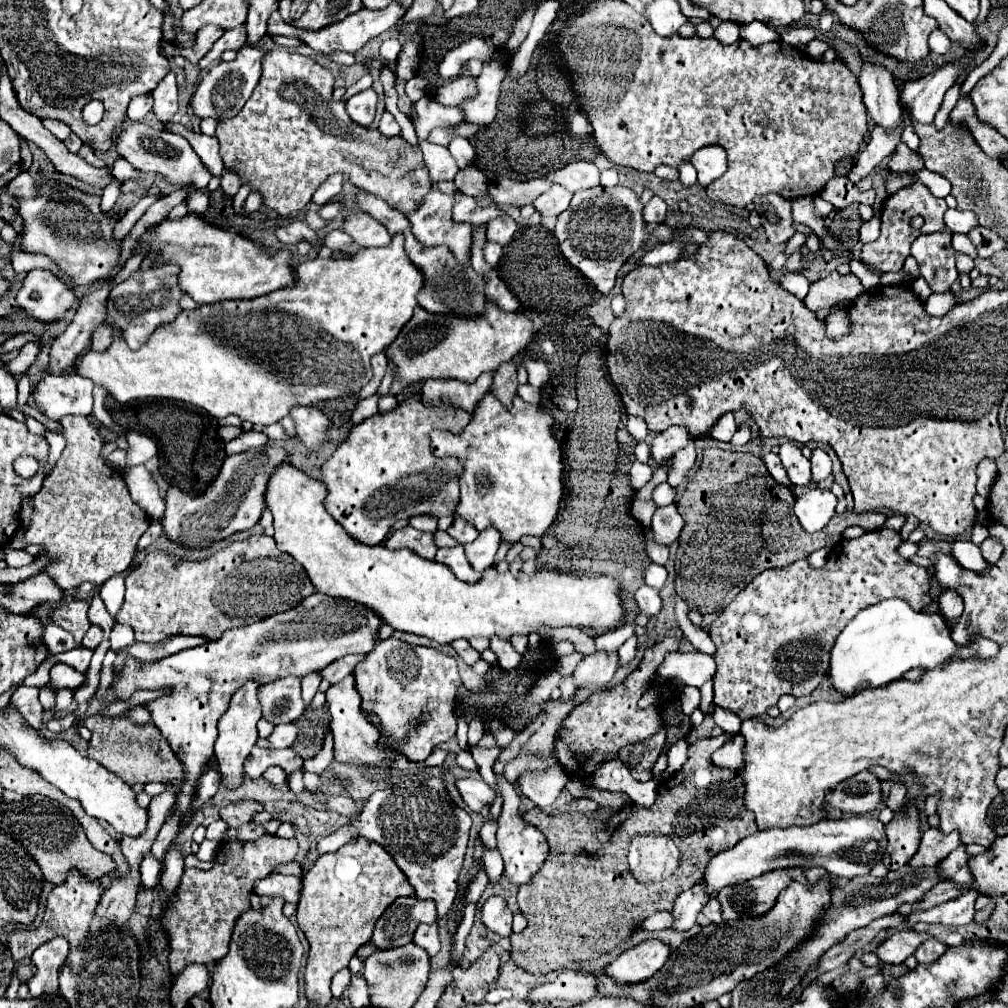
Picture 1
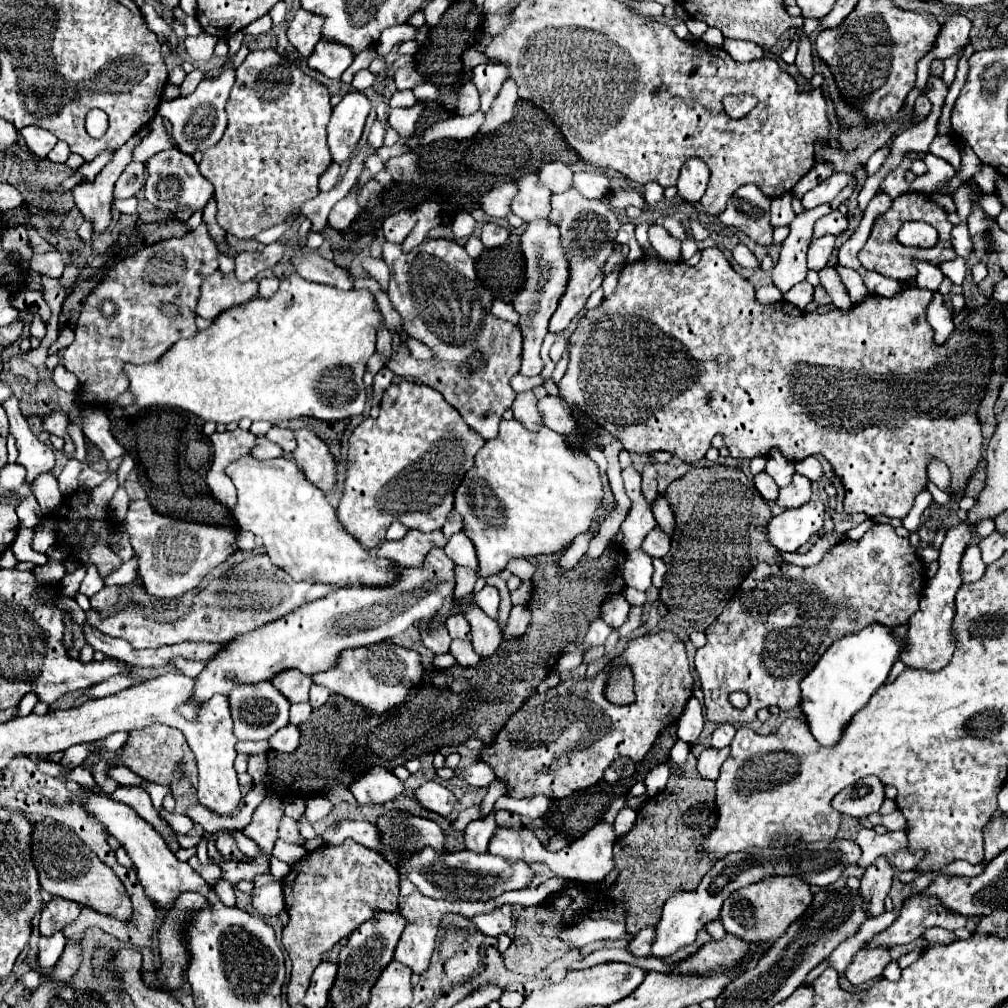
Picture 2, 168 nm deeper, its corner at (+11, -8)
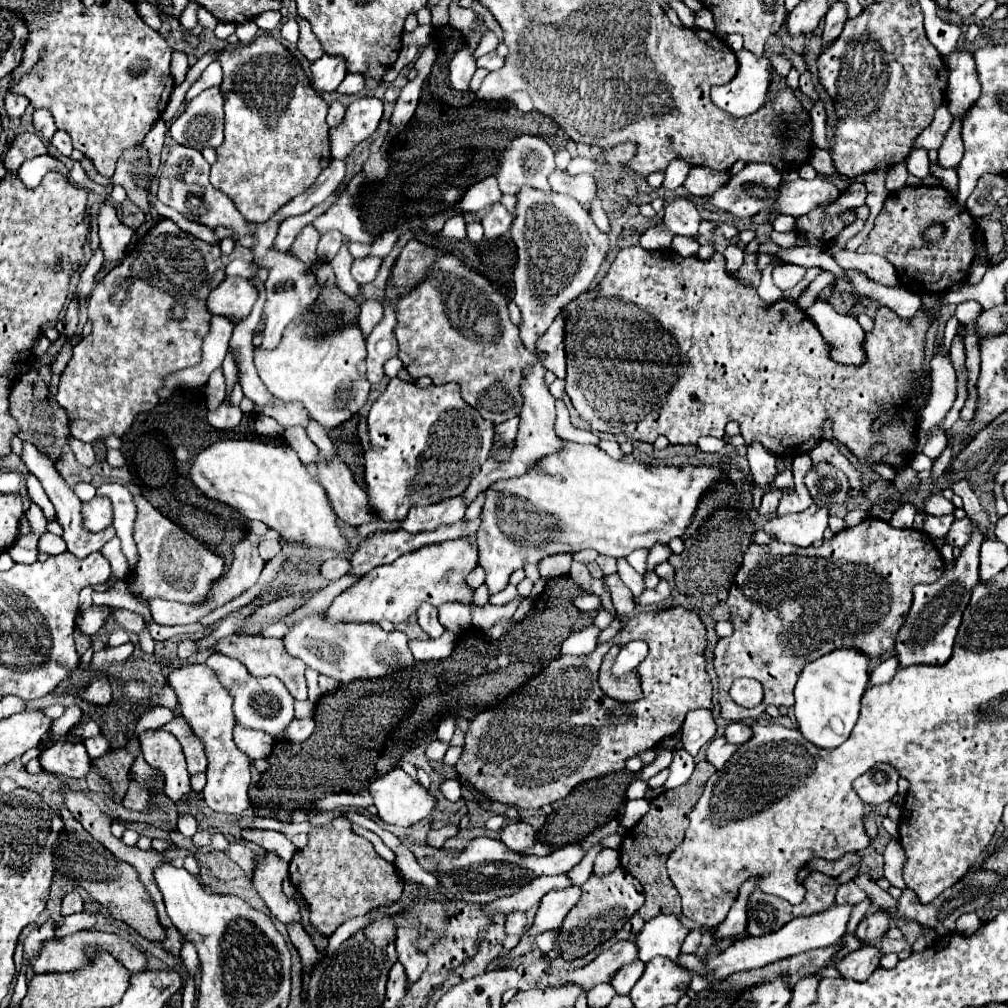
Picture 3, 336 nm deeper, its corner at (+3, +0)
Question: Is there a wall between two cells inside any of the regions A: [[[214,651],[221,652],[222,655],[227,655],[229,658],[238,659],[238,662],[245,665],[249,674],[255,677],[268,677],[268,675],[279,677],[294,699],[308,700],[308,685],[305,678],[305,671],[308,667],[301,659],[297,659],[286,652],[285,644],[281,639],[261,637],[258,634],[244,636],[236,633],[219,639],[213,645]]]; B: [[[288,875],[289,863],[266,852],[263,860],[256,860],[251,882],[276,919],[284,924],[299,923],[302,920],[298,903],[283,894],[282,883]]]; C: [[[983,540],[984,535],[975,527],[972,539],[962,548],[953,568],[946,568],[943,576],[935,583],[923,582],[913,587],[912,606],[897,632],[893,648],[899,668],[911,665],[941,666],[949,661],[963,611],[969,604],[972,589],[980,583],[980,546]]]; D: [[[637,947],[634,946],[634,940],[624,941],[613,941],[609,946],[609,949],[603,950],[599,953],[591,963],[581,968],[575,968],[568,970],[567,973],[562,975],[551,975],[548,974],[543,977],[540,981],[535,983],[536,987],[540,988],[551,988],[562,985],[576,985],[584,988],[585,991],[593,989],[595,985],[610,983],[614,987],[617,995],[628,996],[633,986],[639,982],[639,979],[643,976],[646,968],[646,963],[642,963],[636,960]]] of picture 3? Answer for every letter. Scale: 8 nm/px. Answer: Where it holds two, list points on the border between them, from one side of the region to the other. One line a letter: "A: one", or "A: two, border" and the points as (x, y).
A: one
B: one
C: one
D: two, border (635, 960), (622, 965), (610, 979), (610, 982)

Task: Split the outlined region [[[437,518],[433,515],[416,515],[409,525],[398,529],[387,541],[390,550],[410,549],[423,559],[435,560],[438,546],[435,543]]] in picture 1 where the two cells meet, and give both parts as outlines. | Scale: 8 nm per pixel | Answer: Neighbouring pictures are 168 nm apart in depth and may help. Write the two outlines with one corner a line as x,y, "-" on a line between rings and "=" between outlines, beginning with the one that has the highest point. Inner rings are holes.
416,515
409,519
409,525
412,526
413,529
424,533
431,533
437,531
437,518
433,515
=
408,525
398,529
385,541
390,550
410,549
423,559
435,560
438,546
435,543
435,532
424,533

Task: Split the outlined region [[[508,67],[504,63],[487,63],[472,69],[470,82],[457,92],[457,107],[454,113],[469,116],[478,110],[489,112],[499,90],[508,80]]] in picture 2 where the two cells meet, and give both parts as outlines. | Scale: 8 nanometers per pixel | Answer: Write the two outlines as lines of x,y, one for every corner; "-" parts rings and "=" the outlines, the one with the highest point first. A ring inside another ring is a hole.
487,63
472,69
470,82
476,87
480,95
480,110
489,112
494,105
499,90
508,80
508,67
504,63
=
467,83
459,89
456,106
453,114
459,116
469,116
480,110
480,95
474,84

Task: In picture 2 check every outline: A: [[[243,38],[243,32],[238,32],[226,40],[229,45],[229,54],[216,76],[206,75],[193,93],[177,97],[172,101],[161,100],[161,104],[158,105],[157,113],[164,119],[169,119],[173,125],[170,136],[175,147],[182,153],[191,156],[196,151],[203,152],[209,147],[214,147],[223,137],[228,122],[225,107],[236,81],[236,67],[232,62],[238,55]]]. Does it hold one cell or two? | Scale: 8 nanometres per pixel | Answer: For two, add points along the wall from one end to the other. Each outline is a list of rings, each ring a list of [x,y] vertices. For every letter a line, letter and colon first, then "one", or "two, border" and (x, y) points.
A: one

